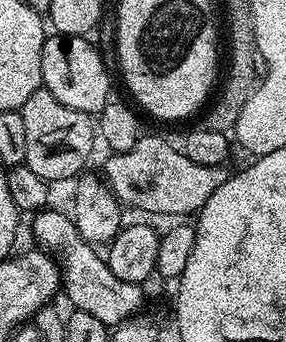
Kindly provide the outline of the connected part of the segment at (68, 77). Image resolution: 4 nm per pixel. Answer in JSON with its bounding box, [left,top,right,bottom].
[42,35,112,114]

